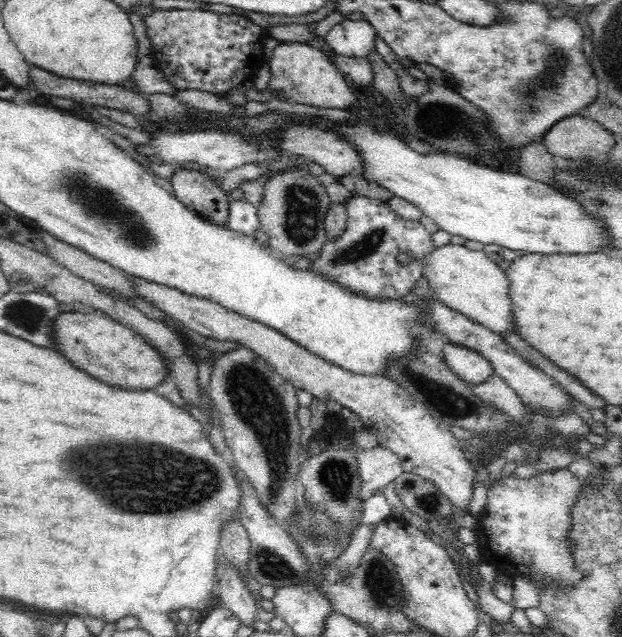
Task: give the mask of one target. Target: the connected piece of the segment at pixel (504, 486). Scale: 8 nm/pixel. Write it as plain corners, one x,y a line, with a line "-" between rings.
594,465
596,471
587,480
575,478
566,468
531,478
511,475
493,483
488,489
485,511
475,518
474,527
485,561
511,575
513,581
515,576
529,578
537,591
543,586
570,588
582,580
584,573
575,567
569,529
573,503
583,493
583,487
603,485
601,473
604,465

